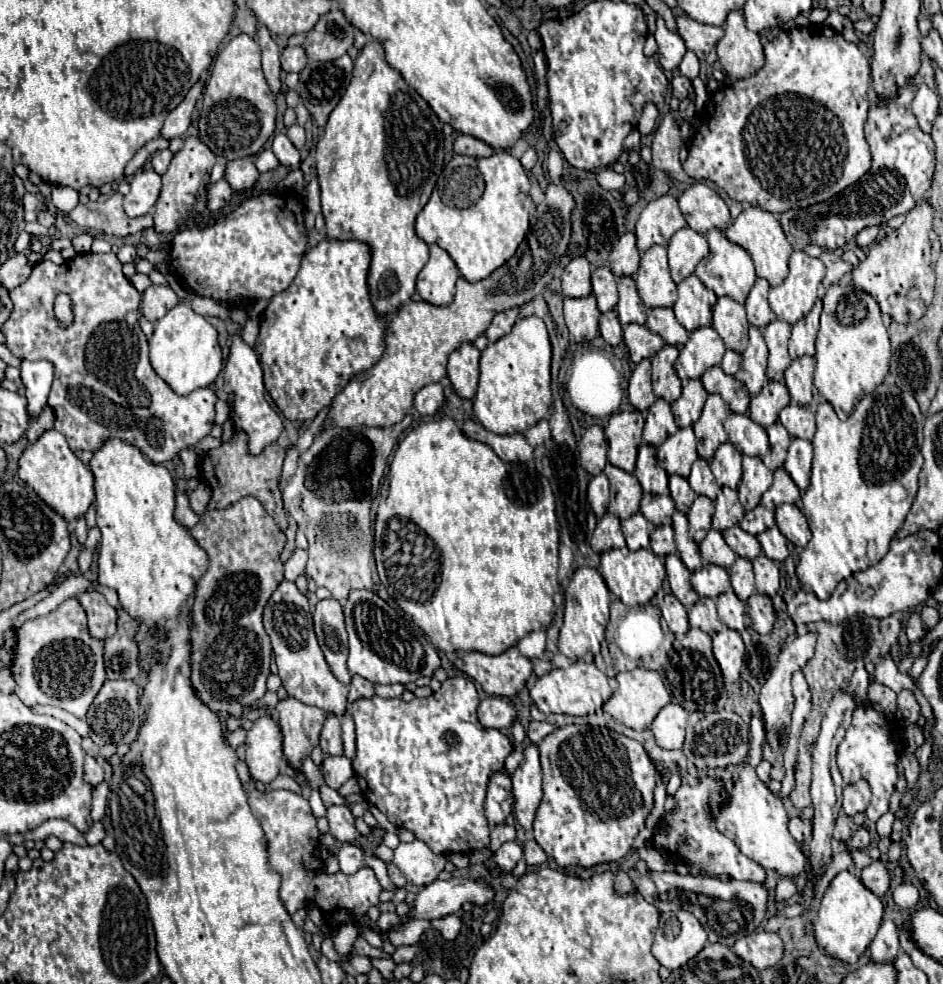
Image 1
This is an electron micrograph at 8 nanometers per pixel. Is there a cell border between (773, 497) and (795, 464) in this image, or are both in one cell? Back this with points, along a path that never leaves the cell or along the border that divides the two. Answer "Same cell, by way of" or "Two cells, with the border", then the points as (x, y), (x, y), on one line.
Two cells, with the border (784, 466), (802, 493)

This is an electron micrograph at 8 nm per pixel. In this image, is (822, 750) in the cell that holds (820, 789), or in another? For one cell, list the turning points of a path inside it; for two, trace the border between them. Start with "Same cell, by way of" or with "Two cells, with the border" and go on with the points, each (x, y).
Same cell, by way of (823, 771)

